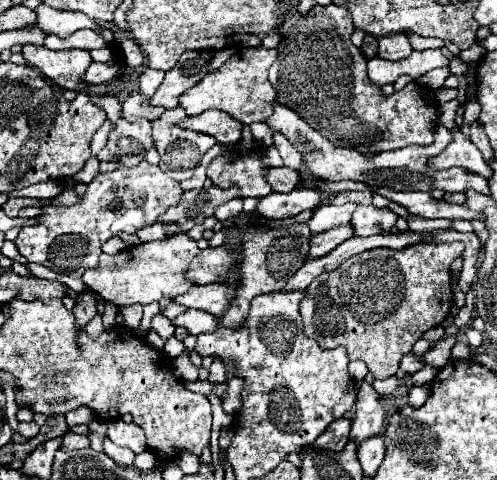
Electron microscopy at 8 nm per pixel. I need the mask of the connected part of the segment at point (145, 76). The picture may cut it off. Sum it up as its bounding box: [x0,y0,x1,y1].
[138,67,166,97]

